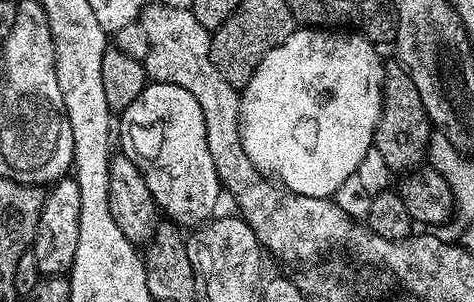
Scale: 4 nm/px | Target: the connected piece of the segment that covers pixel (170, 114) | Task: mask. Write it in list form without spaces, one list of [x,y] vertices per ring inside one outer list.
[[[148,82],[137,101],[133,101],[133,105],[126,107],[118,116],[117,147],[129,157],[129,161],[133,161],[133,165],[137,165],[145,177],[145,185],[149,185],[149,193],[153,193],[156,208],[162,214],[164,211],[167,214],[164,216],[170,222],[183,229],[194,229],[216,214],[215,206],[221,196],[221,184],[217,169],[213,169],[209,141],[205,141],[205,113],[201,113],[201,105],[197,105],[197,97],[193,97],[189,89],[181,89],[181,85],[172,83]]]

